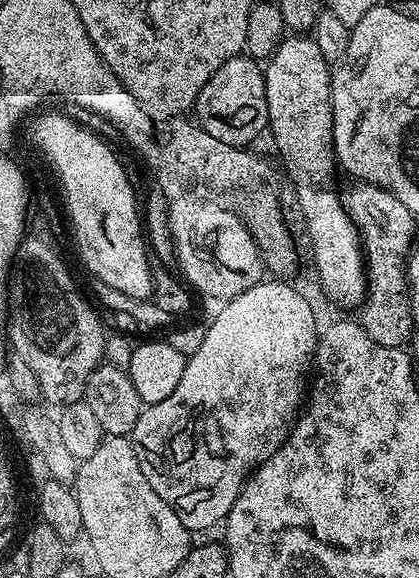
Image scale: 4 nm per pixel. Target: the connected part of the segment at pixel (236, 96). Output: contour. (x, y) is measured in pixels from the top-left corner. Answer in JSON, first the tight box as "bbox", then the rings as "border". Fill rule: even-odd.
{"bbox":[194,55,268,146],"border":[[[241,55],[226,59],[202,87],[194,106],[199,128],[222,143],[247,146],[260,132],[268,129],[266,83],[261,62],[257,58]]]}

